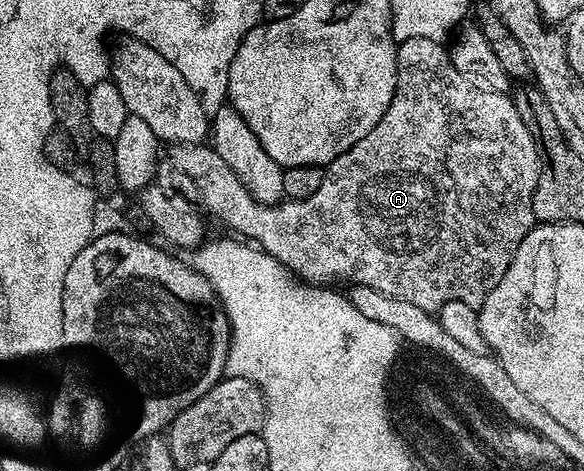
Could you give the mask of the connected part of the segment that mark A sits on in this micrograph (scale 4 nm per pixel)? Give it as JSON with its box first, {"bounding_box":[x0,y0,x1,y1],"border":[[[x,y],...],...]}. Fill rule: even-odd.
{"bounding_box":[169,38,540,314],"border":[[[408,38],[398,44],[398,81],[396,82],[396,90],[392,94],[392,102],[388,102],[388,110],[384,110],[384,118],[380,118],[380,122],[376,122],[376,126],[372,126],[372,130],[368,130],[368,134],[364,134],[364,138],[360,138],[360,142],[356,142],[356,146],[352,146],[344,154],[340,154],[325,169],[326,177],[324,182],[320,182],[320,190],[316,190],[316,194],[312,194],[303,200],[283,199],[281,204],[265,204],[259,200],[254,200],[252,194],[246,189],[246,185],[240,182],[240,178],[236,174],[236,170],[232,170],[232,166],[228,166],[228,162],[224,162],[224,158],[220,158],[220,154],[216,154],[213,146],[201,144],[176,144],[169,149],[169,159],[176,162],[176,166],[180,166],[180,170],[184,170],[184,174],[188,174],[188,178],[192,178],[192,182],[196,182],[196,190],[200,197],[201,203],[206,203],[206,208],[219,220],[222,224],[227,224],[231,228],[231,233],[237,234],[239,237],[245,238],[247,241],[253,242],[263,252],[273,256],[279,260],[295,277],[301,278],[306,282],[313,282],[315,285],[322,286],[328,281],[325,280],[350,280],[351,285],[363,284],[372,290],[380,290],[384,294],[388,294],[392,298],[400,298],[404,302],[412,302],[412,306],[420,306],[420,310],[431,314],[437,313],[438,309],[444,306],[444,302],[452,302],[459,300],[468,306],[477,309],[484,302],[484,298],[488,298],[488,294],[492,294],[492,290],[496,286],[496,282],[500,282],[500,278],[504,278],[504,274],[508,270],[508,266],[512,266],[512,258],[516,254],[516,250],[520,250],[520,242],[524,242],[524,238],[529,234],[530,229],[535,227],[536,221],[534,211],[532,210],[532,198],[534,191],[538,185],[538,169],[540,167],[540,157],[538,155],[538,143],[534,141],[534,136],[528,130],[528,126],[524,122],[524,118],[520,118],[520,114],[516,110],[513,99],[505,92],[493,92],[487,88],[482,88],[478,84],[471,82],[468,76],[460,74],[460,70],[456,70],[456,66],[452,66],[450,54],[445,43],[433,40],[432,38]]]}

